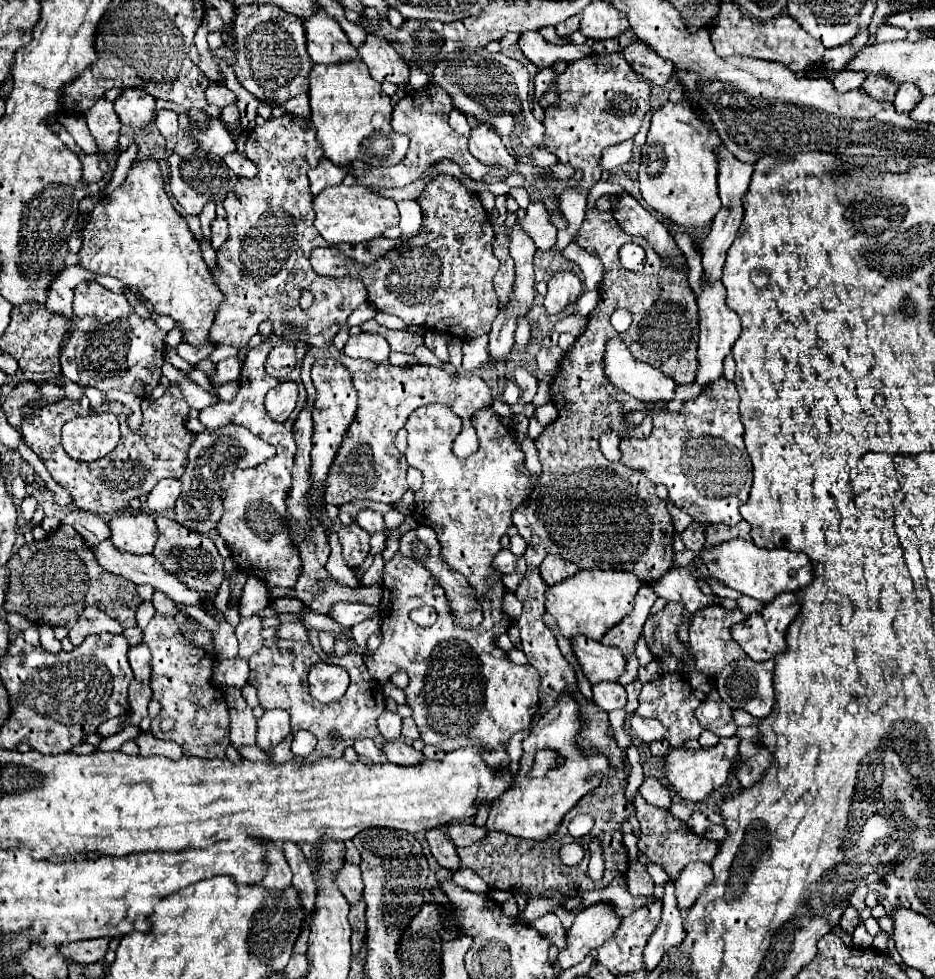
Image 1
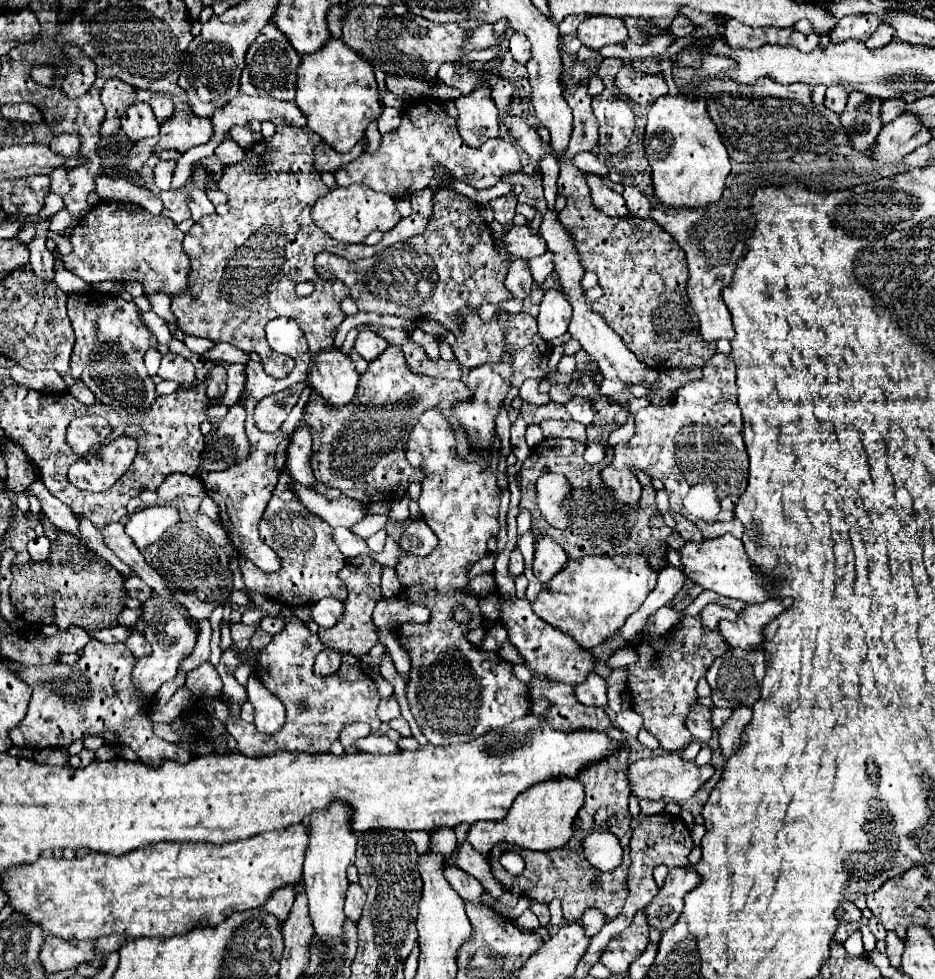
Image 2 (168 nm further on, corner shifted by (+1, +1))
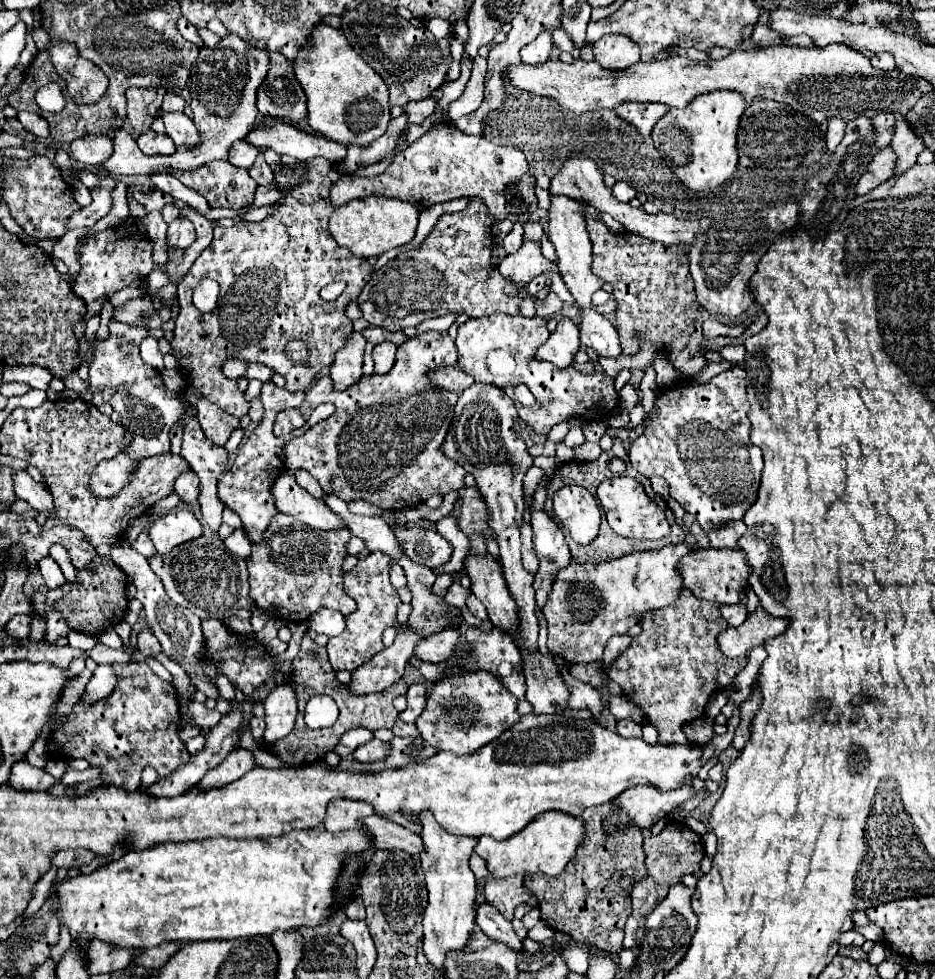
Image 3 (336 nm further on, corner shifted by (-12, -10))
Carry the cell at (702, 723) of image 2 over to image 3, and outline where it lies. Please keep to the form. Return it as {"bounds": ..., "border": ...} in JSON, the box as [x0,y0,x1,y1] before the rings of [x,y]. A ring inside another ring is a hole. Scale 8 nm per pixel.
{"bounds":[685,716,713,746],"border":[[[703,716],[703,718],[697,718],[693,722],[687,722],[685,724],[685,736],[691,744],[699,744],[699,746],[705,746],[713,736],[713,720]]]}

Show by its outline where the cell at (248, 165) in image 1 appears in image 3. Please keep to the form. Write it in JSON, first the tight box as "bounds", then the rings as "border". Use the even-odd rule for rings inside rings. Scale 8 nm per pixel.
{"bounds":[229,140,261,170],"border":[[[239,140],[239,142],[235,142],[235,144],[229,148],[229,162],[231,162],[233,166],[237,166],[237,168],[249,170],[259,152],[261,152],[259,148],[249,146],[249,142],[245,142],[245,140]]]}

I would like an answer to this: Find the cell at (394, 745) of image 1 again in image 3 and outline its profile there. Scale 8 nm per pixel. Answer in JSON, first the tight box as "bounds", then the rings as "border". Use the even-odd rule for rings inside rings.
{"bounds":[353,738,389,762],"border":[[[373,738],[371,742],[359,746],[355,752],[353,752],[353,758],[357,762],[375,762],[375,760],[381,760],[387,756],[387,750],[389,750],[389,744]]]}

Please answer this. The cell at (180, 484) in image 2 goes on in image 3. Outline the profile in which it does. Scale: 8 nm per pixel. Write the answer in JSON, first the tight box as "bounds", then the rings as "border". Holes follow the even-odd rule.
{"bounds":[175,470,199,504],"border":[[[187,470],[185,474],[181,474],[175,482],[175,492],[181,498],[181,502],[195,504],[197,496],[199,496],[199,478],[197,478],[197,474],[193,474],[193,470]]]}

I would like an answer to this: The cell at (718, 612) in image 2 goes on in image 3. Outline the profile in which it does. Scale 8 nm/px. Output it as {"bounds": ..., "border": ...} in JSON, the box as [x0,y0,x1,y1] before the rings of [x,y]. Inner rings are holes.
{"bounds":[721,598,747,624],"border":[[[743,598],[741,602],[737,602],[737,606],[721,606],[721,616],[727,624],[743,624],[747,618],[747,608],[745,608],[747,598]]]}

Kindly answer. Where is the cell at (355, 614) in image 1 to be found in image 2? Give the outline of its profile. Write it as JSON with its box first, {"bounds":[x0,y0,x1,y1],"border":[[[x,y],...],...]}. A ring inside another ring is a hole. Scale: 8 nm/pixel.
{"bounds":[312,597,344,627],"border":[[[332,597],[320,599],[312,605],[312,621],[316,621],[320,627],[334,627],[342,613],[344,613],[344,603]]]}

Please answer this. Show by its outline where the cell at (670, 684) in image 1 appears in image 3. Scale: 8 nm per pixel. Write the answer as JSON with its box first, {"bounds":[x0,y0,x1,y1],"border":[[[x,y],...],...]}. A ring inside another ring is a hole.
{"bounds":[605,590,747,744],"border":[[[681,590],[677,602],[641,616],[641,634],[633,638],[629,650],[605,666],[605,676],[615,680],[623,694],[635,702],[647,722],[657,728],[661,744],[685,744],[683,724],[705,714],[709,698],[733,682],[747,658],[727,658],[721,654],[717,636],[725,628],[717,602],[699,600],[689,590]]]}

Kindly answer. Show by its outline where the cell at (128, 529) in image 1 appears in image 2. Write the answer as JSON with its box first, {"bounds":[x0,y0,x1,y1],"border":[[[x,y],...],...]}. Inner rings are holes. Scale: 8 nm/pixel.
{"bounds":[126,505,178,551],"border":[[[154,505],[146,507],[140,513],[130,515],[126,521],[126,531],[132,537],[134,545],[142,551],[148,545],[156,543],[162,533],[178,521],[178,511],[172,505]]]}

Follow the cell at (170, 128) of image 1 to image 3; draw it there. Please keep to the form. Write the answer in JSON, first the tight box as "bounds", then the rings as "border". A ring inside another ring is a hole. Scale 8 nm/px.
{"bounds":[161,94,185,112],"border":[[[165,94],[161,108],[163,108],[163,110],[173,110],[173,112],[177,112],[177,110],[183,110],[183,108],[185,108],[185,100],[183,100],[181,96],[177,96],[177,94]]]}

